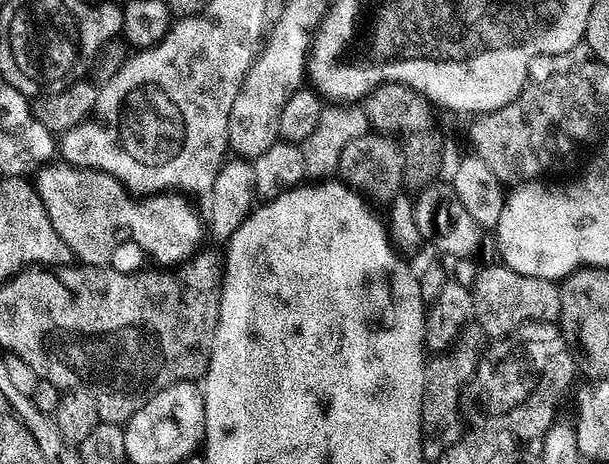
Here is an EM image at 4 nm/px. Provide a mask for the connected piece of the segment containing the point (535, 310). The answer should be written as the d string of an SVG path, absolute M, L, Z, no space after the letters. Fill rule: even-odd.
M494 262L488 268L483 267L476 273L473 285L475 297L475 316L487 320L483 324L485 331L491 338L502 338L514 332L516 321L507 320L514 312L519 312L519 320L559 320L561 298L559 297L559 284L554 280L545 278L529 278L517 274L517 270L507 267L502 262Z

